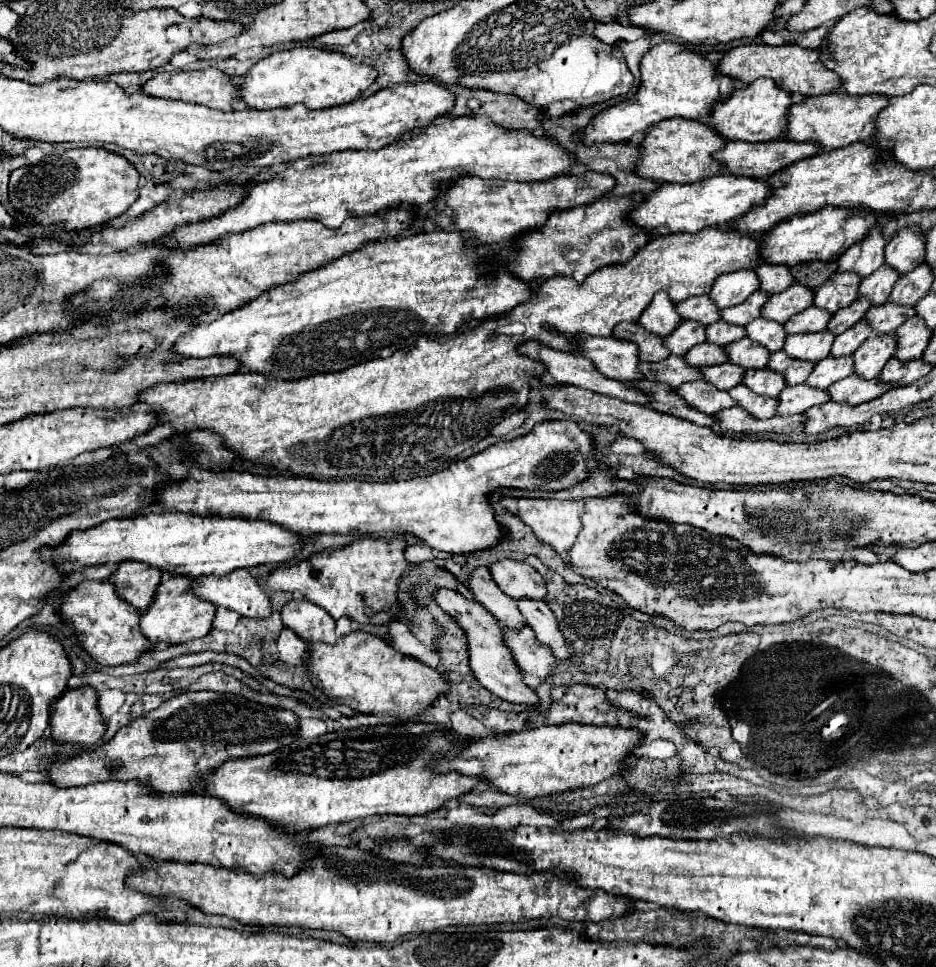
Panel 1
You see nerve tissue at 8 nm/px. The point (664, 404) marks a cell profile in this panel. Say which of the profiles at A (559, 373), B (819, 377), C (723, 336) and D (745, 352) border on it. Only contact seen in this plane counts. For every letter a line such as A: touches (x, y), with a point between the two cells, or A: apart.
A: touches (642, 391)
B: apart
C: apart
D: apart

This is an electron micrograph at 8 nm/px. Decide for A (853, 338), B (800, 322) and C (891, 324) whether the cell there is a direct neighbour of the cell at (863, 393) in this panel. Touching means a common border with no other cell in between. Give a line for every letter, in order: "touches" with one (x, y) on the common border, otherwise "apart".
A: apart
B: apart
C: apart

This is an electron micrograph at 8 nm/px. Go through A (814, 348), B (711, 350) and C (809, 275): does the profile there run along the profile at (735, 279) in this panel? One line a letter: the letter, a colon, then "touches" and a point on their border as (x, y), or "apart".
A: apart
B: apart
C: apart

